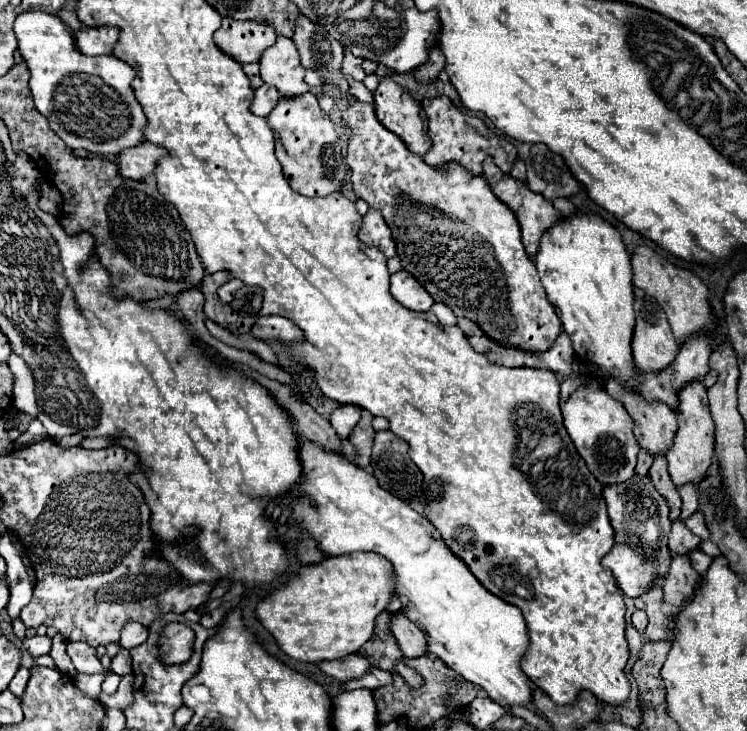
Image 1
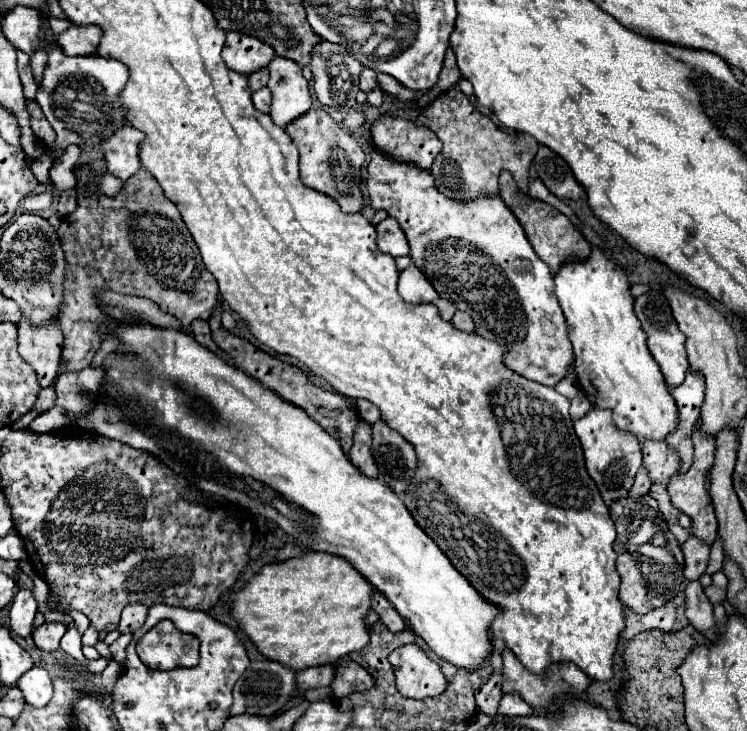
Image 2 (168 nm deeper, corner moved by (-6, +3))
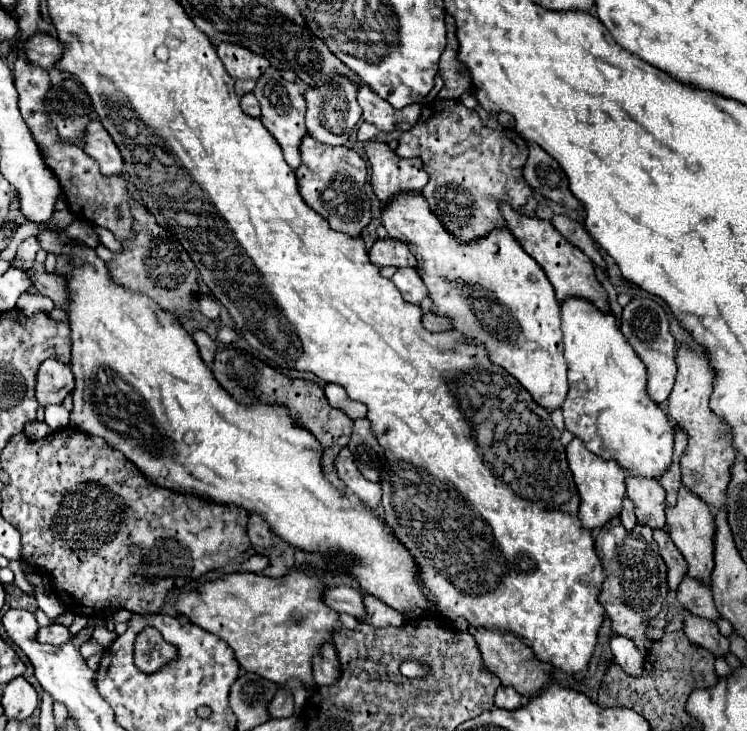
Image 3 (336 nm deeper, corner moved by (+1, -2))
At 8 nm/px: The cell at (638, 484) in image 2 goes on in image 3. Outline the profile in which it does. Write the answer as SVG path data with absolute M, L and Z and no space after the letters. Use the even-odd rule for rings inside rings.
M625 498L623 502L623 512L621 512L621 524L625 526L625 530L633 530L635 528L635 512L633 512L633 502L629 502L629 498Z

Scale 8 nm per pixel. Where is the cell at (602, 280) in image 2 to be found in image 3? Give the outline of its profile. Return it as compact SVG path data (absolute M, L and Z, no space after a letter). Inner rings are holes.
M569 298L561 302L561 328L565 344L565 360L569 366L569 394L561 404L565 430L575 438L581 438L585 448L603 460L615 460L621 468L635 472L641 478L661 478L673 456L673 426L667 414L655 404L645 390L647 370L639 362L633 348L625 342L623 334L617 328L617 320L611 314L601 314L595 306L587 304L581 298Z

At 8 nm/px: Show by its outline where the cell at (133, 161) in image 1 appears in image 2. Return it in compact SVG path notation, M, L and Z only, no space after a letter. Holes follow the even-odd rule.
M128 125L128 129L120 129L120 133L114 133L112 137L108 137L108 141L102 143L108 171L114 177L128 181L142 167L140 163L142 141L144 133Z

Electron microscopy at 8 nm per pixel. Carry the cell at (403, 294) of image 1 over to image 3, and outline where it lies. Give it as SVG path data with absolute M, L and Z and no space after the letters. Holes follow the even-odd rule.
M401 268L393 274L391 280L399 288L403 300L409 304L419 304L427 296L427 288L415 268Z

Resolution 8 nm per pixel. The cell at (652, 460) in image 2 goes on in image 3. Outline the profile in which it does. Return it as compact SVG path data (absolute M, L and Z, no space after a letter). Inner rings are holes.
M627 476L627 498L635 504L637 522L651 530L665 528L665 490L657 480Z

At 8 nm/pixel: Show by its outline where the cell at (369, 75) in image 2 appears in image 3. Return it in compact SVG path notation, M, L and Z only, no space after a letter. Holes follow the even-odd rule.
M361 86L357 102L363 108L363 120L367 120L383 132L411 130L421 112L421 106L407 106L405 110L395 112L393 106L389 106L389 102L381 102L381 98L377 98L377 94L373 94L367 86Z

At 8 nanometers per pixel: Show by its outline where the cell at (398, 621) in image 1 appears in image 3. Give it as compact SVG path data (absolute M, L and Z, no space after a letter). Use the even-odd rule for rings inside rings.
M327 586L323 590L323 602L337 610L337 612L345 612L355 616L357 620L365 618L365 608L363 608L363 594L357 592L351 586Z

